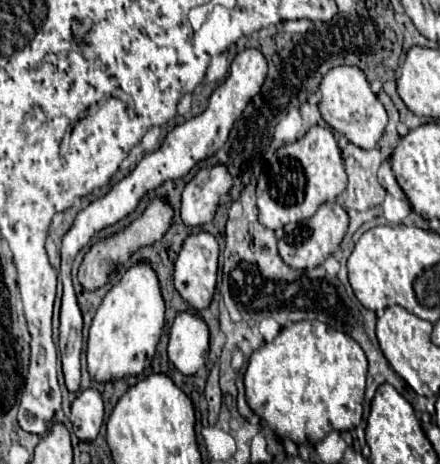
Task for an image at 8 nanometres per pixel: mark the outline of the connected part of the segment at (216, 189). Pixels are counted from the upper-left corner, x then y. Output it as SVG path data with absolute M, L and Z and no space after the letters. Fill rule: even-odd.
M224 165L200 169L196 177L182 191L180 217L186 227L202 227L214 219L220 197L232 187L230 175Z

